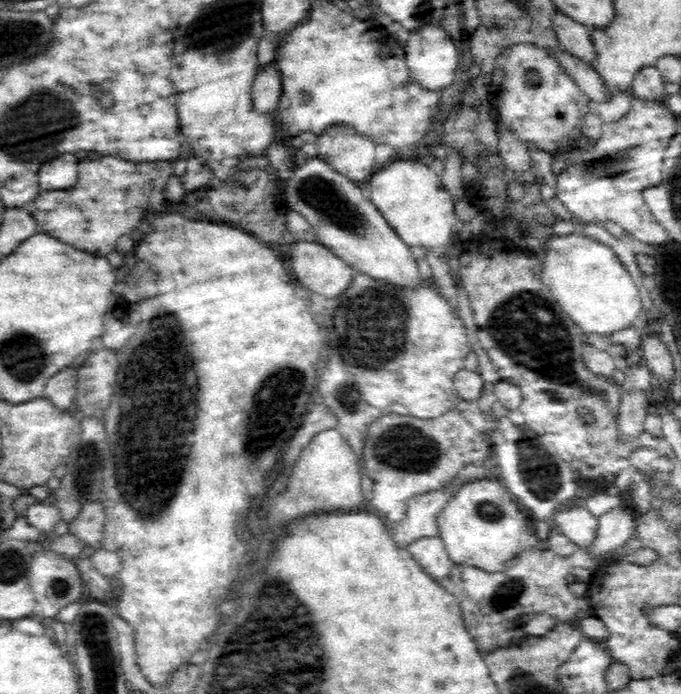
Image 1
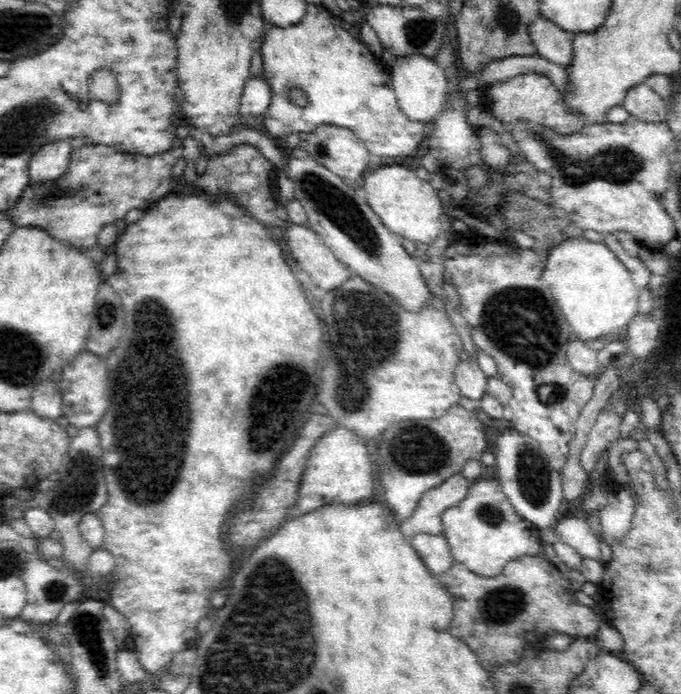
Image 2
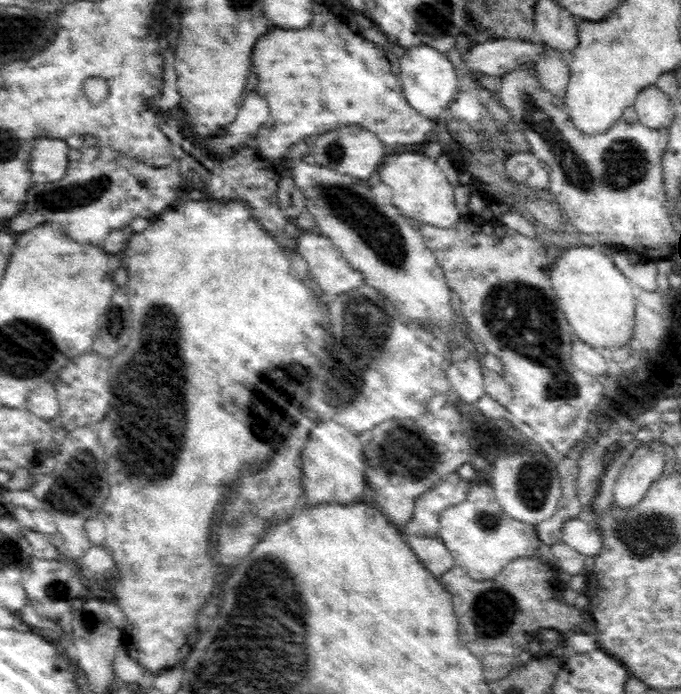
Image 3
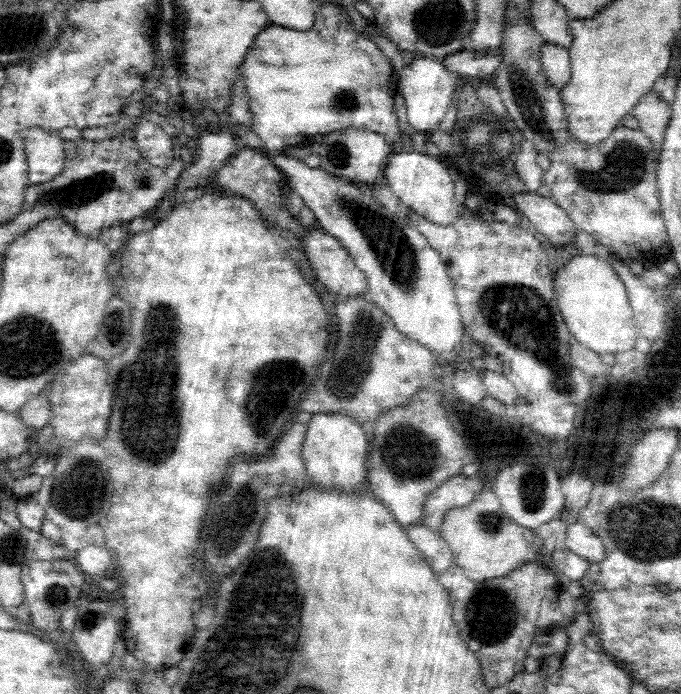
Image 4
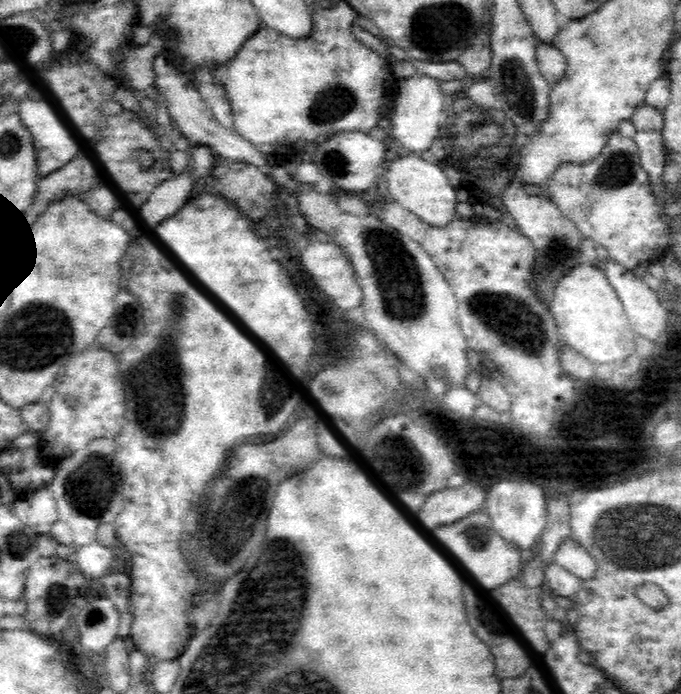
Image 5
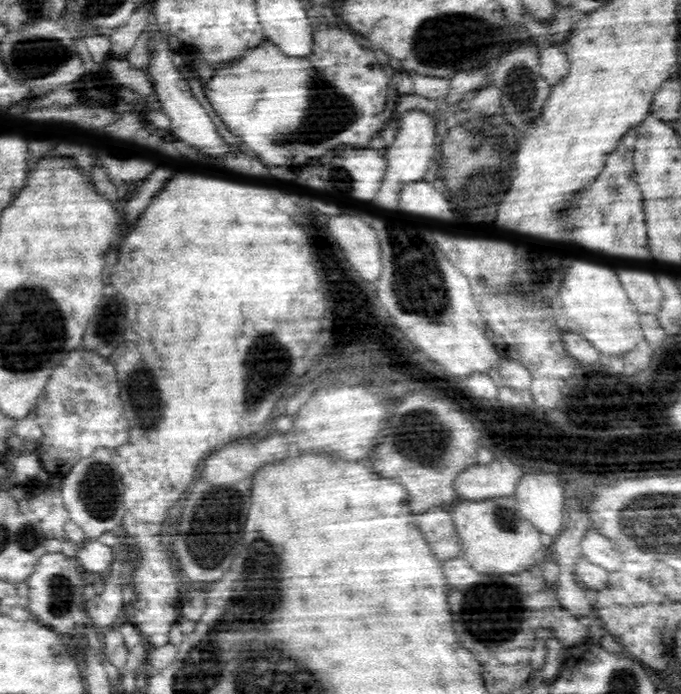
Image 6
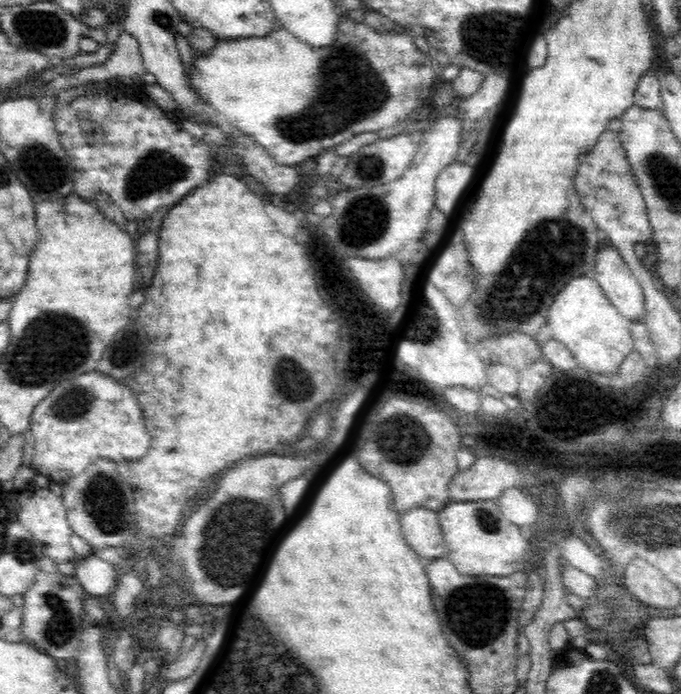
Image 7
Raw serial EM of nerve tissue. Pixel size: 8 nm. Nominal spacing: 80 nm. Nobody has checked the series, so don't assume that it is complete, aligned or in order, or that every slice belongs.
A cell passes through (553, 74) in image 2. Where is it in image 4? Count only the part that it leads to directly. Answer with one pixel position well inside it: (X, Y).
(471, 68)

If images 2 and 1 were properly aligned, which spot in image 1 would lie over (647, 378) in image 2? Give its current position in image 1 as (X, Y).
(670, 383)

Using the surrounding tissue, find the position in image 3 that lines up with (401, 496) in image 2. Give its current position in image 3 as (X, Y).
(390, 503)

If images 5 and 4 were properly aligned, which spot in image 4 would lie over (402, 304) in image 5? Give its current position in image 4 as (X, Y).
(410, 298)

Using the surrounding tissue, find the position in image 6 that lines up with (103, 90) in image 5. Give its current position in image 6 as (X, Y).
(119, 104)

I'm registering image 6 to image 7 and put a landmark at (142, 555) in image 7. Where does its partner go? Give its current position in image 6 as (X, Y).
(134, 540)

